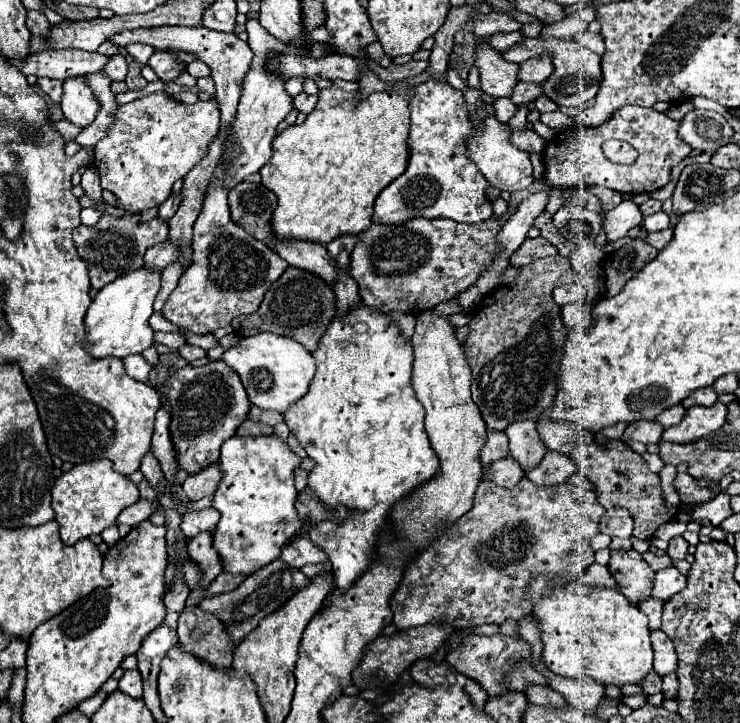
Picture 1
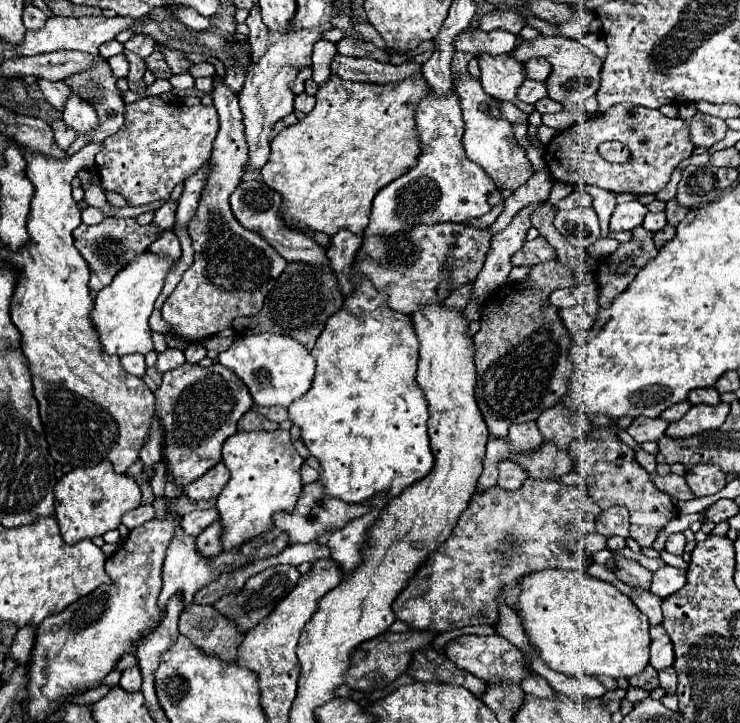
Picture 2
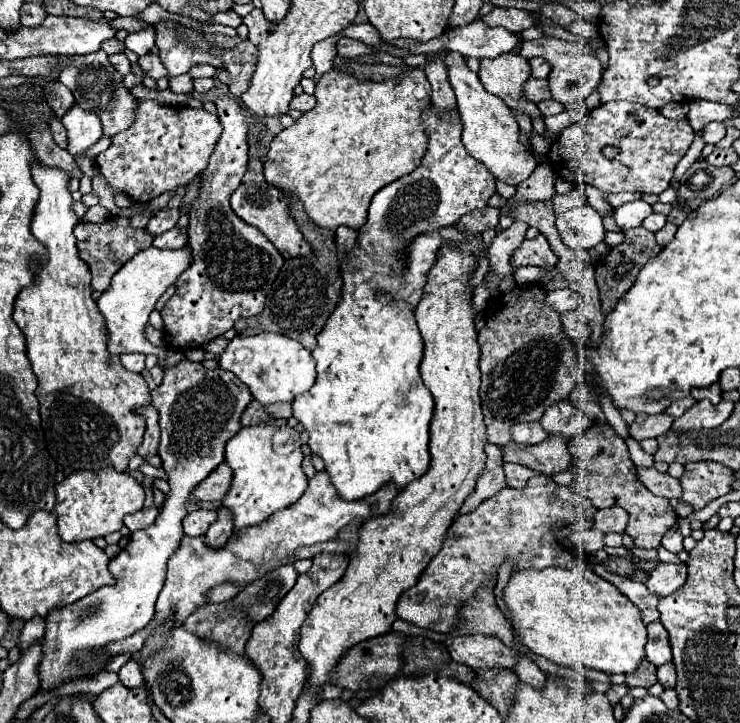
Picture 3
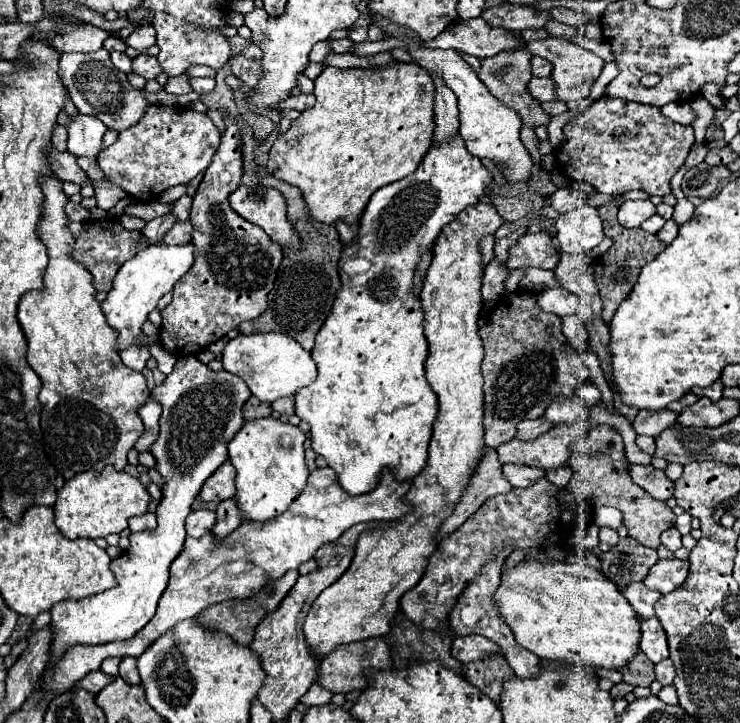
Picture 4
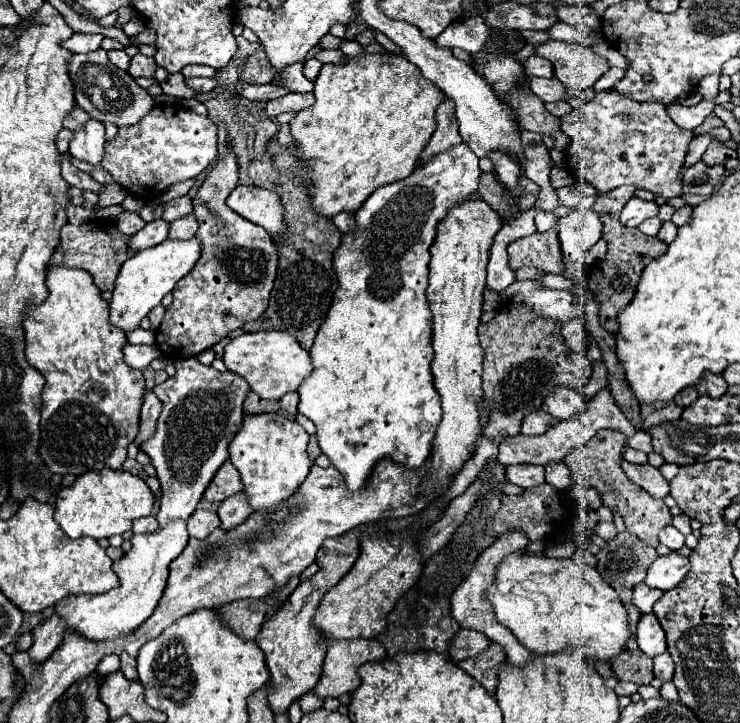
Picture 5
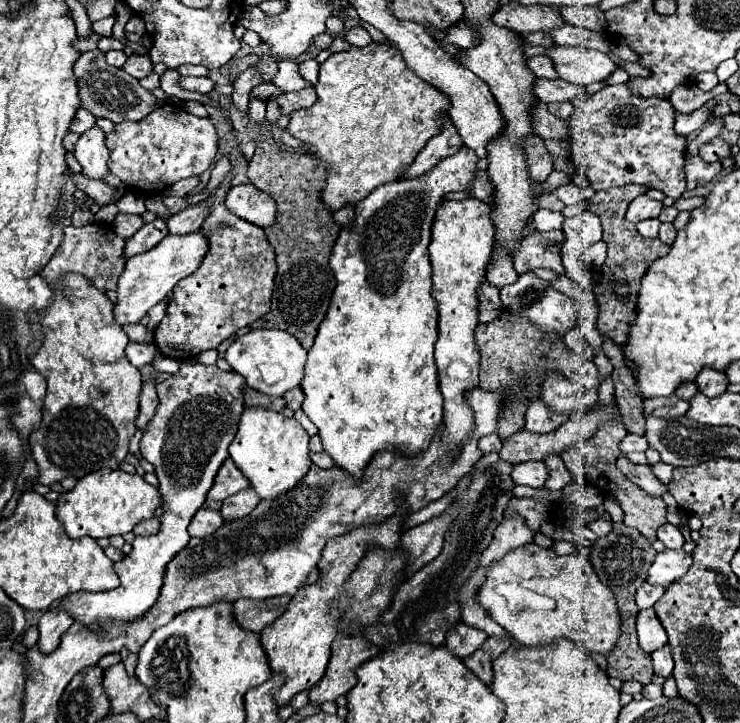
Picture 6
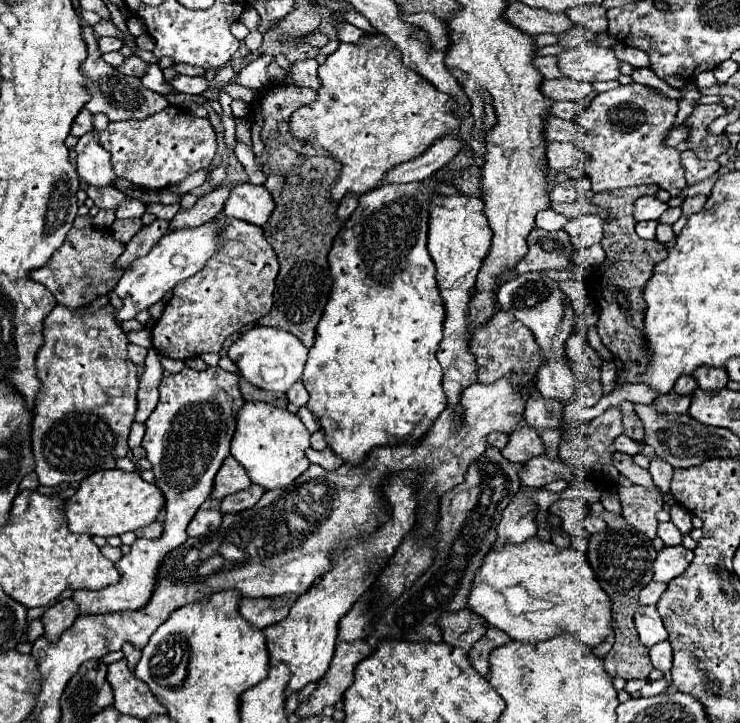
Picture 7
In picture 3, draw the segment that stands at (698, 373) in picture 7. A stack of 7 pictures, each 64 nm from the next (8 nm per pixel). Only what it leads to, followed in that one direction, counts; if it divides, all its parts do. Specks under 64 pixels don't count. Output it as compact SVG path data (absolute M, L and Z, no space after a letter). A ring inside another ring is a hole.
M716 382L716 384L712 384L712 386L708 386L708 388L694 388L692 390L692 396L696 398L696 400L702 400L702 398L708 398L712 404L718 404L720 400L722 400L722 390L720 390L720 384Z

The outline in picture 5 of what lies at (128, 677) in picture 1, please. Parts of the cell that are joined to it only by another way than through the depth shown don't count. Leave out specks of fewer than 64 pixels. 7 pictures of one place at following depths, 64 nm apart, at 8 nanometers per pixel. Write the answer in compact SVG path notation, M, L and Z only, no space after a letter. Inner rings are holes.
M122 652L122 654L120 654L120 660L122 660L120 670L124 672L124 676L126 676L128 680L138 678L138 676L136 676L136 658L130 656L130 654L126 654L126 652Z

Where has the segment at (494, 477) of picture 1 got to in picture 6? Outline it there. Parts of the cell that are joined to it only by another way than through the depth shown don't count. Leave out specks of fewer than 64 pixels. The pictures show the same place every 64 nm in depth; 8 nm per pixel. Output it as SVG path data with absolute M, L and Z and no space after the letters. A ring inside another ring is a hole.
M522 462L522 464L514 466L512 478L516 484L542 488L544 482L550 478L550 470L546 468L544 462Z

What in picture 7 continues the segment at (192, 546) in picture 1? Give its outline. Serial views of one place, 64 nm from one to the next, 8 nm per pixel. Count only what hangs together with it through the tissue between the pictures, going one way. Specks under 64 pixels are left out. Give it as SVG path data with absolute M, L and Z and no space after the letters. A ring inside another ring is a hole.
M252 484L248 486L246 490L242 492L236 492L236 494L230 494L224 498L224 506L222 506L222 512L240 512L240 510L248 510L252 508L260 496L264 494L264 488L260 488L258 484Z

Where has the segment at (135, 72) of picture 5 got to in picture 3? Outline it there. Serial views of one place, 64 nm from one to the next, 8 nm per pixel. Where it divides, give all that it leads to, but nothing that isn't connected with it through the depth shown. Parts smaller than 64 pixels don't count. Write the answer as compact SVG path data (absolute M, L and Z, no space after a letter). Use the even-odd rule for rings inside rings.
M144 54L144 56L140 56L140 58L138 58L138 66L142 68L144 76L150 76L150 78L154 78L154 80L166 76L164 66L160 64L160 58L158 58L156 54Z

